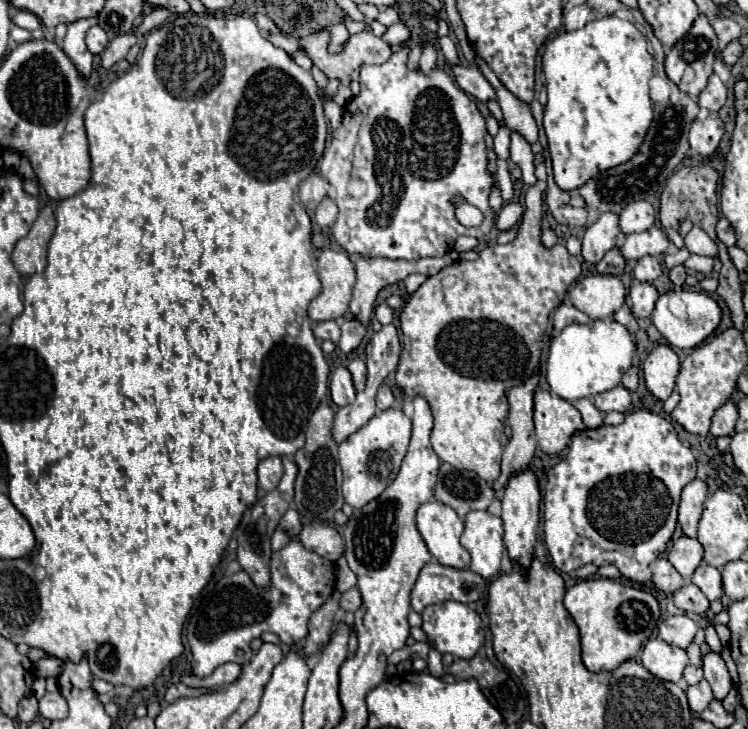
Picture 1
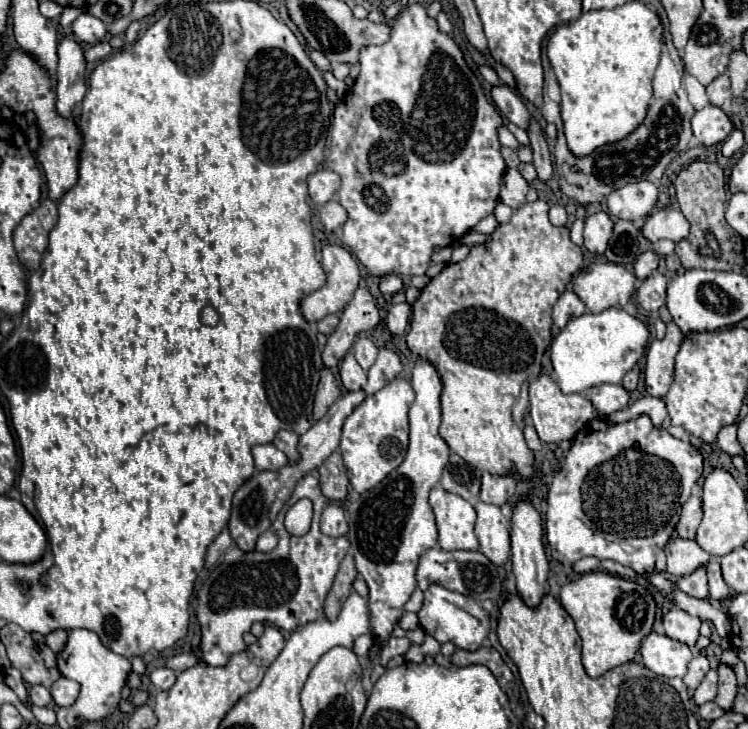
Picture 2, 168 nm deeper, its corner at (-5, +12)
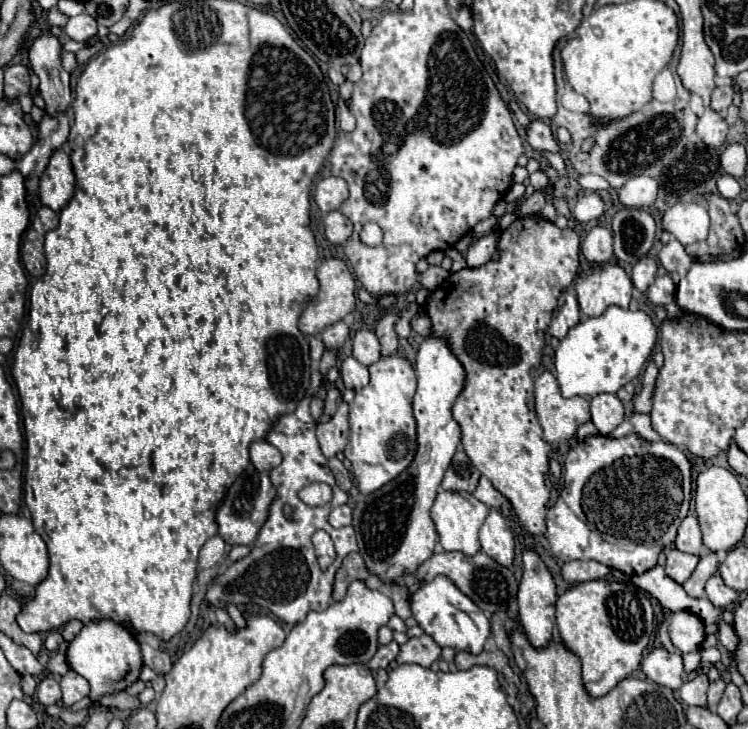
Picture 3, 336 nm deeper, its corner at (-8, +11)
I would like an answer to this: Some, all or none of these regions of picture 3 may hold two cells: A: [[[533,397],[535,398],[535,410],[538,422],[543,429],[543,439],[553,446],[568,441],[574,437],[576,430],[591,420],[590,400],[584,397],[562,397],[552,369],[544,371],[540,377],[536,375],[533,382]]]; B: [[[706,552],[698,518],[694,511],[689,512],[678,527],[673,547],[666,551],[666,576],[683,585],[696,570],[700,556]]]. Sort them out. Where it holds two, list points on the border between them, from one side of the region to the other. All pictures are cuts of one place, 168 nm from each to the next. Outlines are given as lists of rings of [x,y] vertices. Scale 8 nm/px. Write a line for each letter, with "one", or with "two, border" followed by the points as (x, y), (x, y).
A: one
B: two, border (673, 547), (681, 552), (688, 552), (699, 556)

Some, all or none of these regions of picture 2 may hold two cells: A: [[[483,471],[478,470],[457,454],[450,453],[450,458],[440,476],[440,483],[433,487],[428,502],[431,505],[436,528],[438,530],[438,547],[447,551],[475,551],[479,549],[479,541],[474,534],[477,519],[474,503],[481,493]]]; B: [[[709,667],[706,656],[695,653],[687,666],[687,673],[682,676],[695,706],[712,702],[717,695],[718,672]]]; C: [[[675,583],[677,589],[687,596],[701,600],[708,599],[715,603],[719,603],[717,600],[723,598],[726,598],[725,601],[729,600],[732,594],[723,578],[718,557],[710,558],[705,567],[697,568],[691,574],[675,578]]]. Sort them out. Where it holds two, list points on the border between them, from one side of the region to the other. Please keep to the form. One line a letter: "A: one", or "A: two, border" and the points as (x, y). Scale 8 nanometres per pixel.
A: two, border (439, 485), (456, 494), (473, 503)
B: two, border (709, 668), (701, 681), (691, 694)
C: two, border (704, 567), (707, 583), (710, 599)

